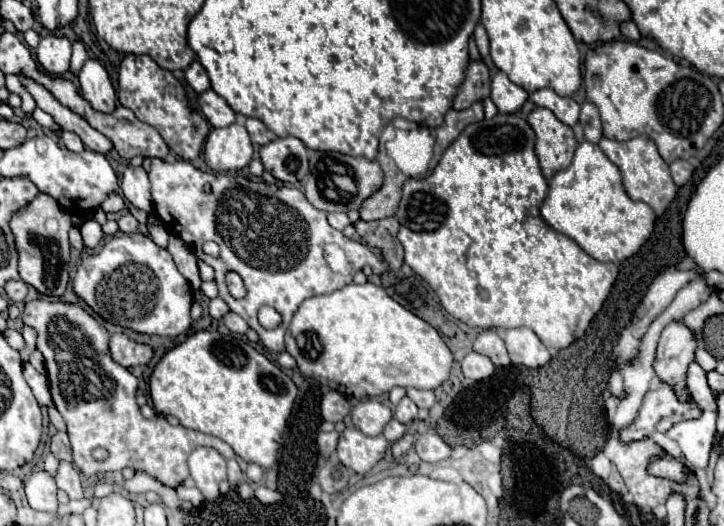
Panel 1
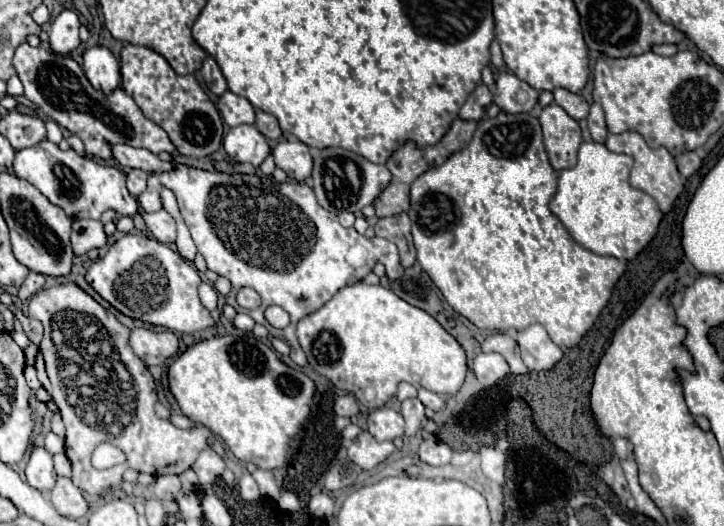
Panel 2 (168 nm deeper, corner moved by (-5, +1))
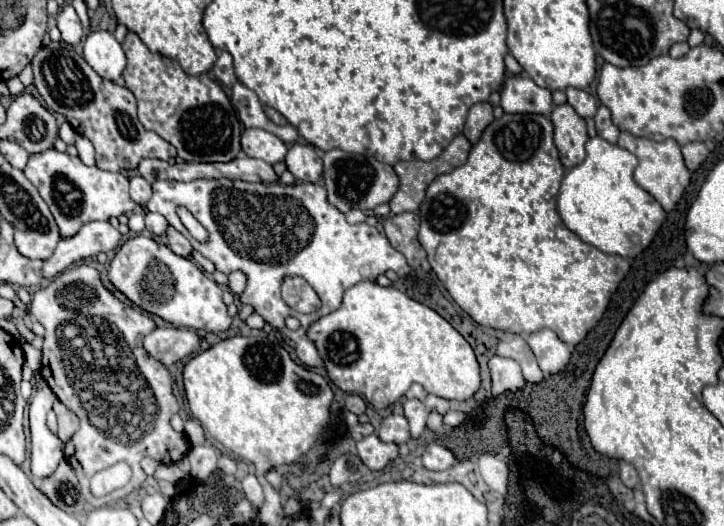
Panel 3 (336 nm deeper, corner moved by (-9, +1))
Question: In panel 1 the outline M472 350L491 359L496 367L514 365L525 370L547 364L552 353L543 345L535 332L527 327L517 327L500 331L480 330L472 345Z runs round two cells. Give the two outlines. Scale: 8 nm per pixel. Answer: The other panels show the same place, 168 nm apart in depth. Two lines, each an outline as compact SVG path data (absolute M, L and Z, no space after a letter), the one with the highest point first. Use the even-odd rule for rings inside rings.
M517 327L501 331L507 354L512 365L525 370L535 369L547 364L552 358L552 353L543 345L535 332L527 327Z
M480 330L472 345L472 350L491 359L496 367L512 365L511 358L507 354L505 342L499 330Z

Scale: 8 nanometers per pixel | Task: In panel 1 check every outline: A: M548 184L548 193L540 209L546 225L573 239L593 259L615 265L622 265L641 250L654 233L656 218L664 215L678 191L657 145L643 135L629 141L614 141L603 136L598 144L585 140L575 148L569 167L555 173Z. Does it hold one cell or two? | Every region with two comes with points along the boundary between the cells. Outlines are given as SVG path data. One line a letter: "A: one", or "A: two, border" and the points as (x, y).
A: two, border (598, 144), (602, 152), (618, 169), (624, 191), (633, 200), (644, 202), (657, 216)

